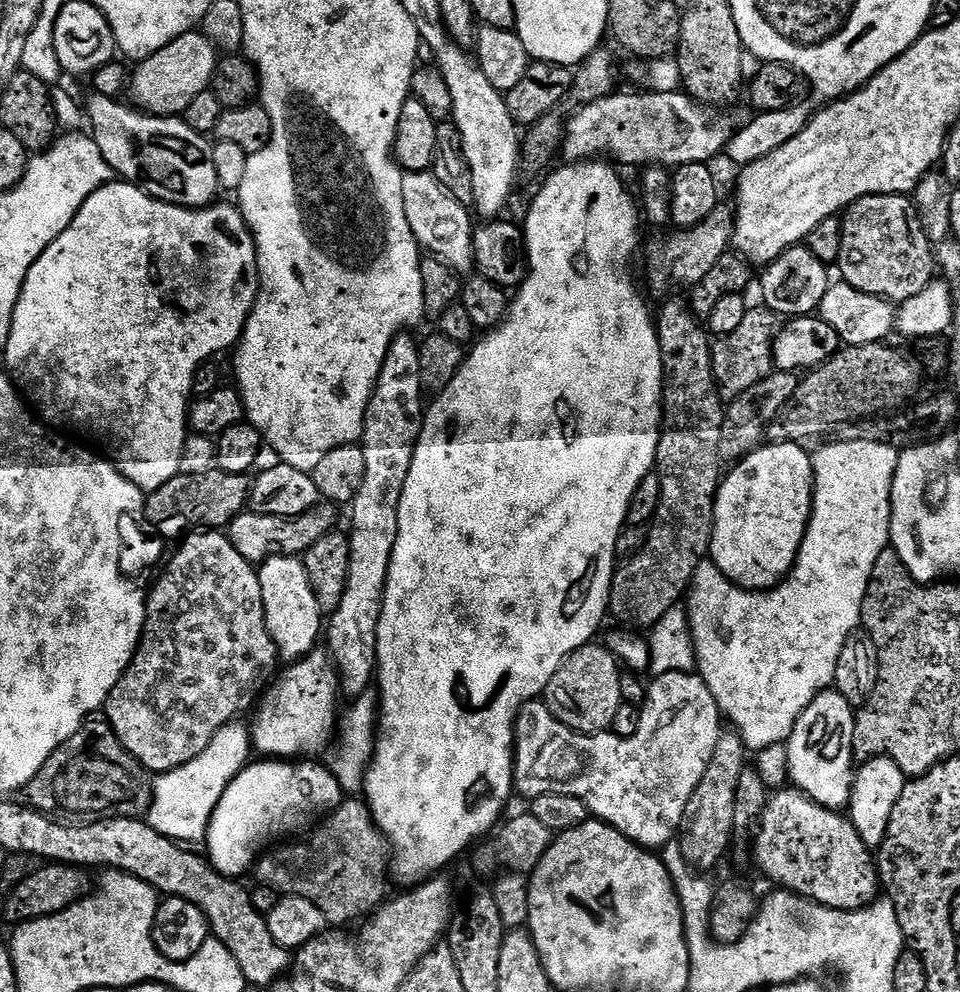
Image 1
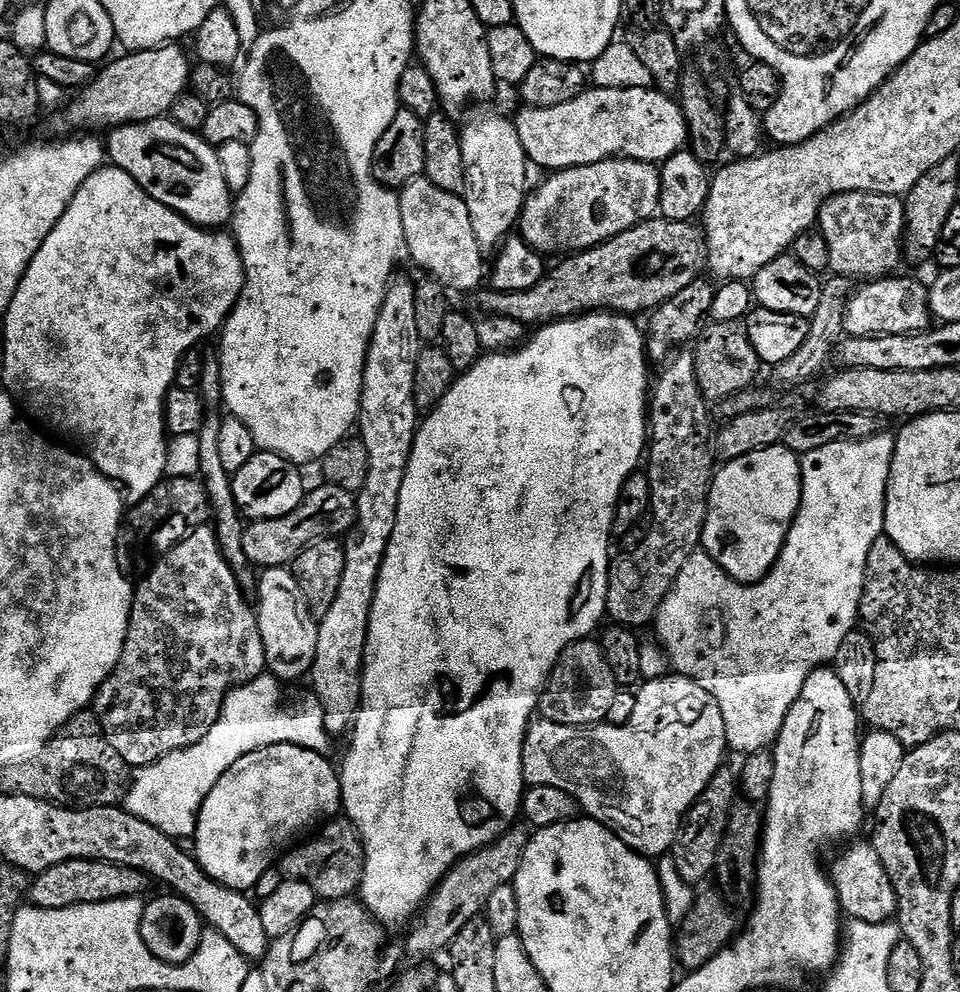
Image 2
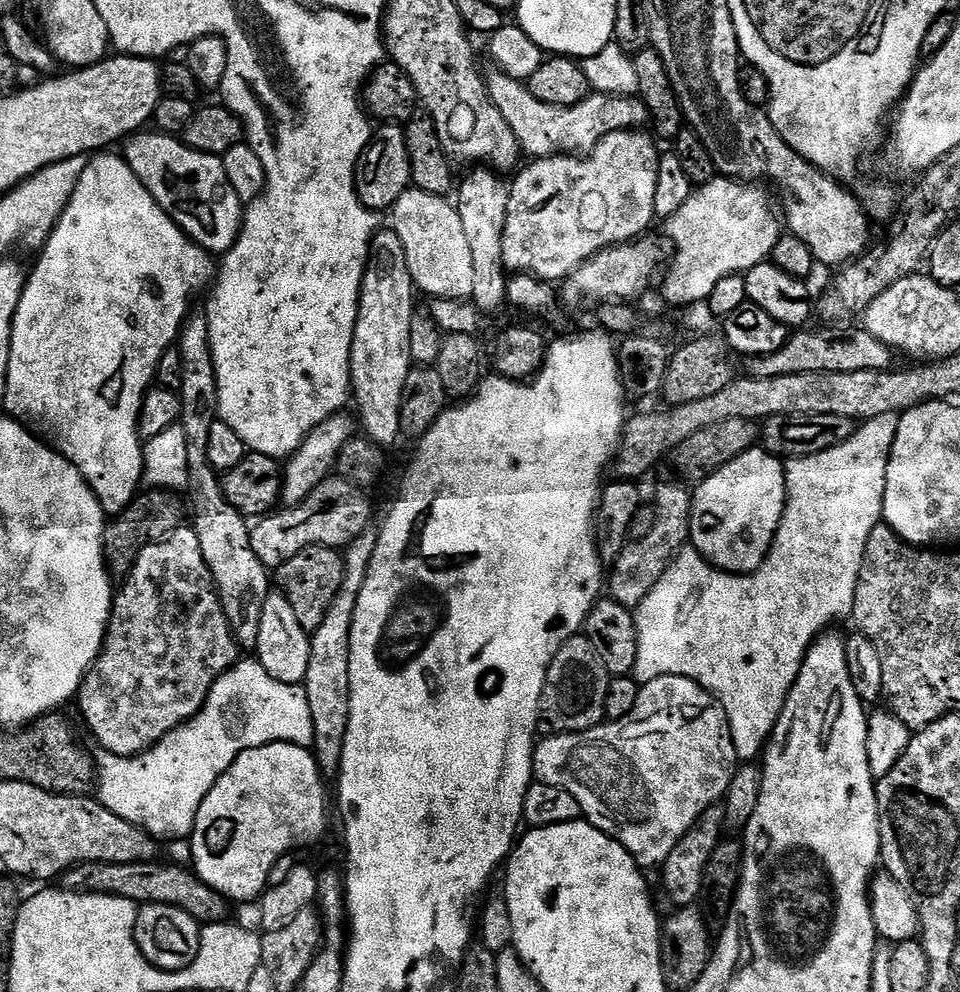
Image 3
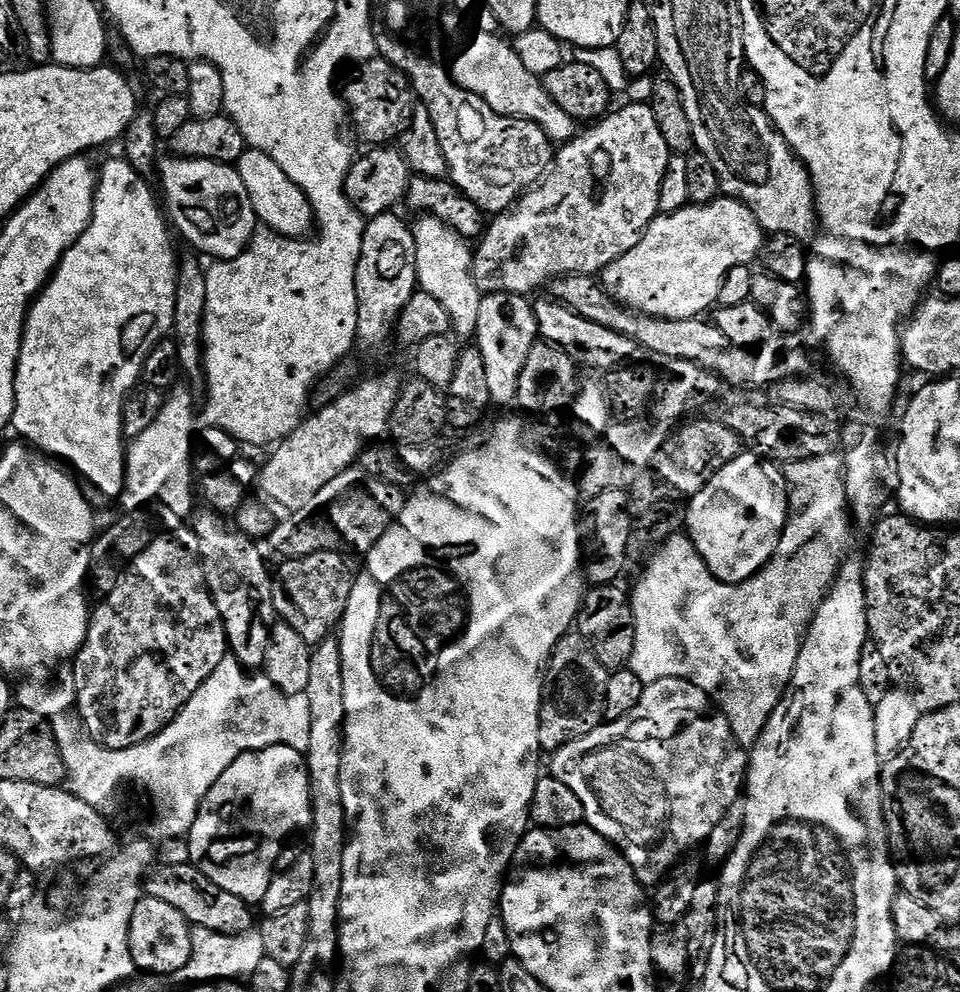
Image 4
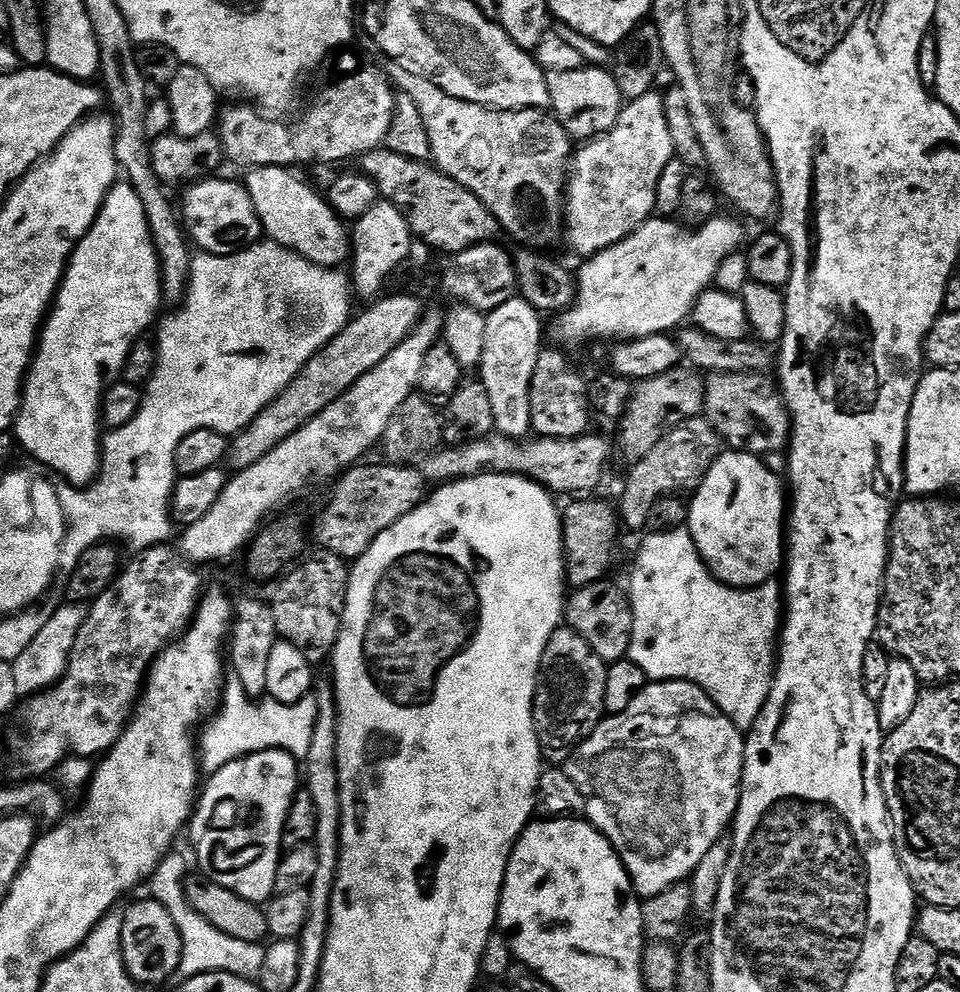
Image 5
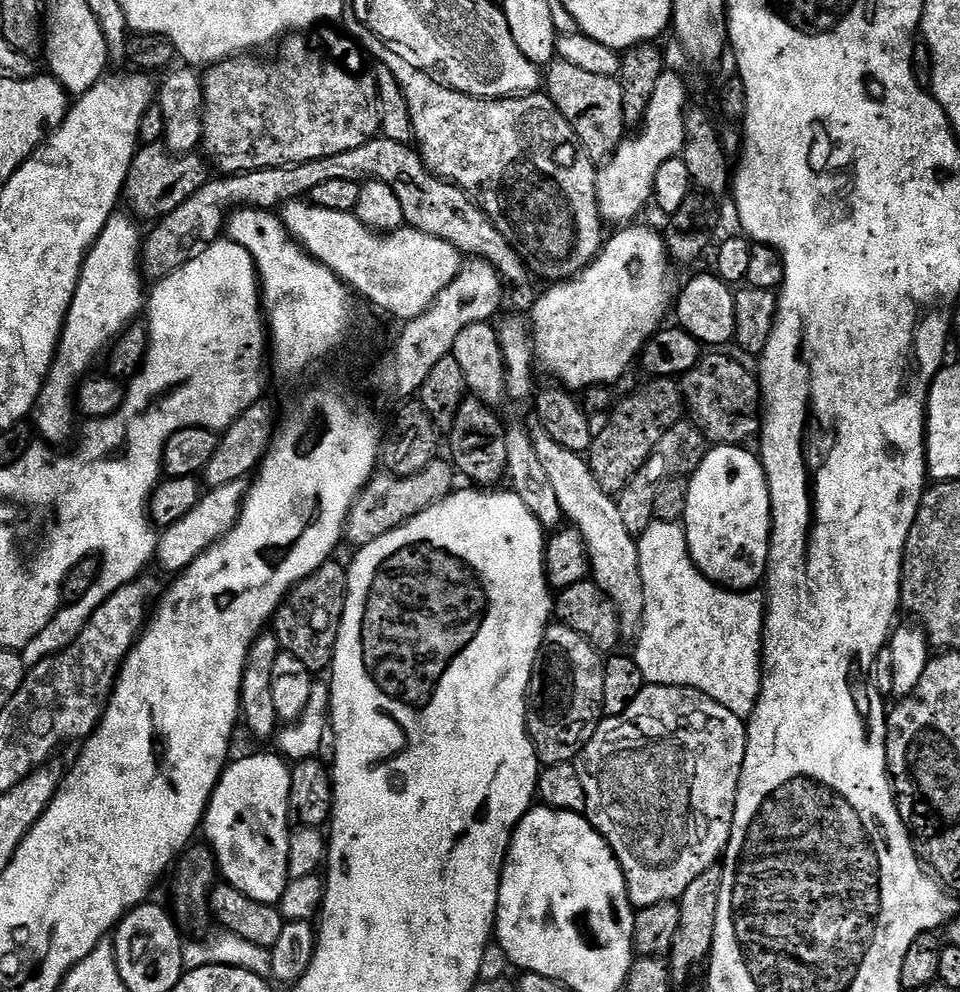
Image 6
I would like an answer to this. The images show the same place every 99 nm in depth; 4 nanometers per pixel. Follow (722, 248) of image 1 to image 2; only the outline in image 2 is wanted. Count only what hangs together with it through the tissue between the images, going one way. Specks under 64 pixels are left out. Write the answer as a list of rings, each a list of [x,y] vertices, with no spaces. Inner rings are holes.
[[[653,218],[641,220],[630,230],[610,237],[605,244],[599,244],[597,248],[585,248],[584,251],[561,260],[564,261],[553,272],[551,269],[540,284],[530,290],[522,290],[514,294],[491,290],[477,291],[474,299],[480,303],[481,313],[510,318],[522,326],[553,324],[555,320],[571,320],[574,316],[601,310],[617,314],[637,314],[636,312],[648,314],[662,302],[674,298],[674,294],[686,290],[690,282],[701,279],[706,268],[706,245],[704,233],[695,223]]]

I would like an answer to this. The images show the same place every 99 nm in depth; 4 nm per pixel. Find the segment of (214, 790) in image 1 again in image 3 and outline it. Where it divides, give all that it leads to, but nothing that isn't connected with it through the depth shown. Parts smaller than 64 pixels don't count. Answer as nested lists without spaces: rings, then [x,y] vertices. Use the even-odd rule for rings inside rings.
[[[241,658],[226,674],[222,674],[222,678],[218,678],[218,682],[214,682],[200,713],[166,734],[154,747],[141,752],[139,756],[115,756],[101,751],[100,756],[95,757],[99,802],[106,806],[106,810],[110,810],[110,814],[118,814],[118,818],[126,818],[126,822],[146,829],[157,841],[191,837],[206,794],[210,794],[218,778],[222,778],[238,754],[267,744],[309,741],[311,729],[306,725],[310,723],[310,698],[306,698],[303,684],[278,682],[266,674],[259,660]]]

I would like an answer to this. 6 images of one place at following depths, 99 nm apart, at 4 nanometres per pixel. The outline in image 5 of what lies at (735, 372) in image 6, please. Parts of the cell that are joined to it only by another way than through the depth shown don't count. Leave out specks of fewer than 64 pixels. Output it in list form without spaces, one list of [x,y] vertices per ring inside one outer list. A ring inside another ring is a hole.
[[[764,372],[711,373],[704,380],[702,416],[729,449],[761,458],[767,452],[783,453],[792,434],[792,418],[777,381]]]

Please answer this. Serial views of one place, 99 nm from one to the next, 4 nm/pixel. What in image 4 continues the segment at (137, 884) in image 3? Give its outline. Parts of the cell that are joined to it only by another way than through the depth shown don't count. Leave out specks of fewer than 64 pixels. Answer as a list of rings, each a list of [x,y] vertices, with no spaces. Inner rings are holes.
[[[157,863],[144,877],[143,895],[174,906],[174,910],[178,910],[178,914],[182,914],[182,918],[186,918],[193,928],[205,928],[231,936],[253,931],[258,920],[258,916],[252,913],[255,912],[253,905],[238,898],[238,894],[230,894],[230,890],[222,890],[218,882],[210,882],[210,878],[206,878],[206,874],[202,874],[195,864],[183,863]]]

